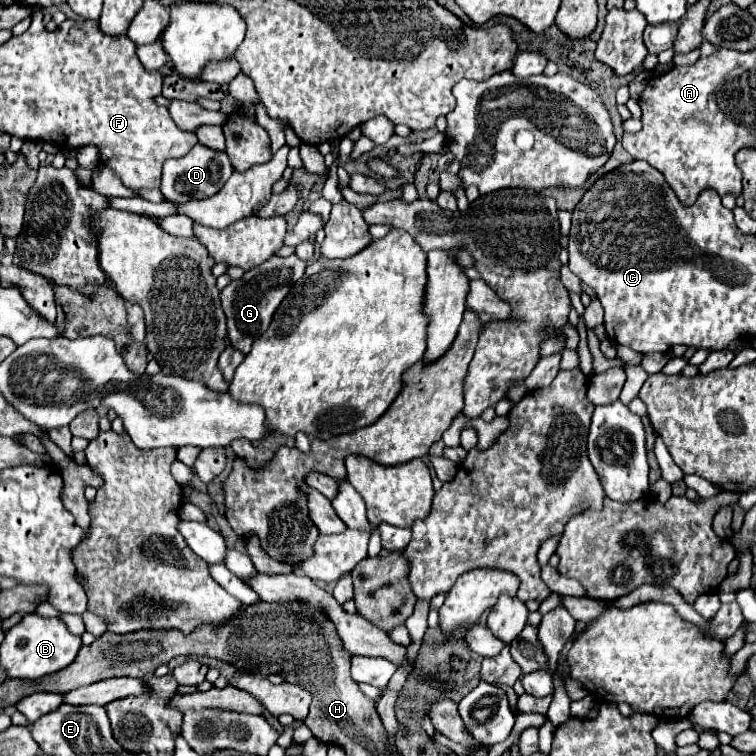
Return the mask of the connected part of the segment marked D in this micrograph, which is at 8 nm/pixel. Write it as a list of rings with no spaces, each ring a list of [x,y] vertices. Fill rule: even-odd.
[[[195,144],[185,156],[167,160],[163,164],[163,176],[161,176],[161,194],[167,200],[177,200],[179,204],[185,204],[185,200],[201,200],[215,196],[223,184],[233,174],[233,166],[225,152],[213,152],[211,148],[205,148],[203,144]]]

